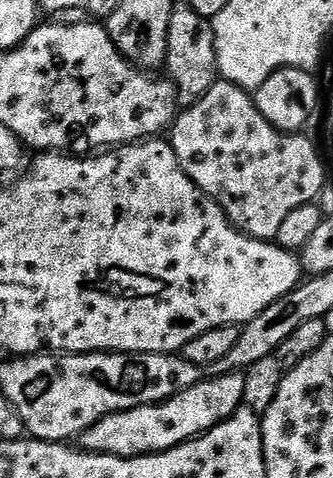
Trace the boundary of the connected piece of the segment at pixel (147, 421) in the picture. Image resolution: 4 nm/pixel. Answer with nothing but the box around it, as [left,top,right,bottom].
[80,373,244,455]

